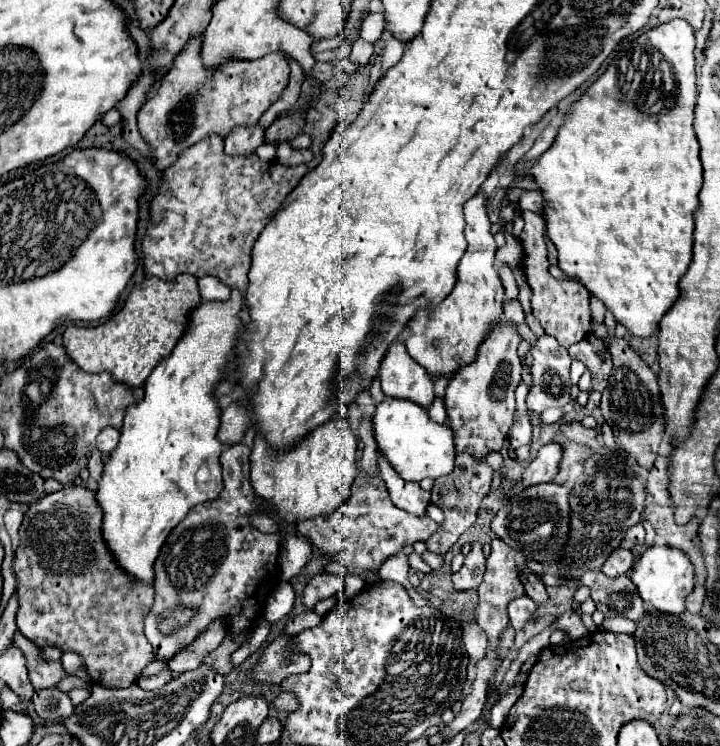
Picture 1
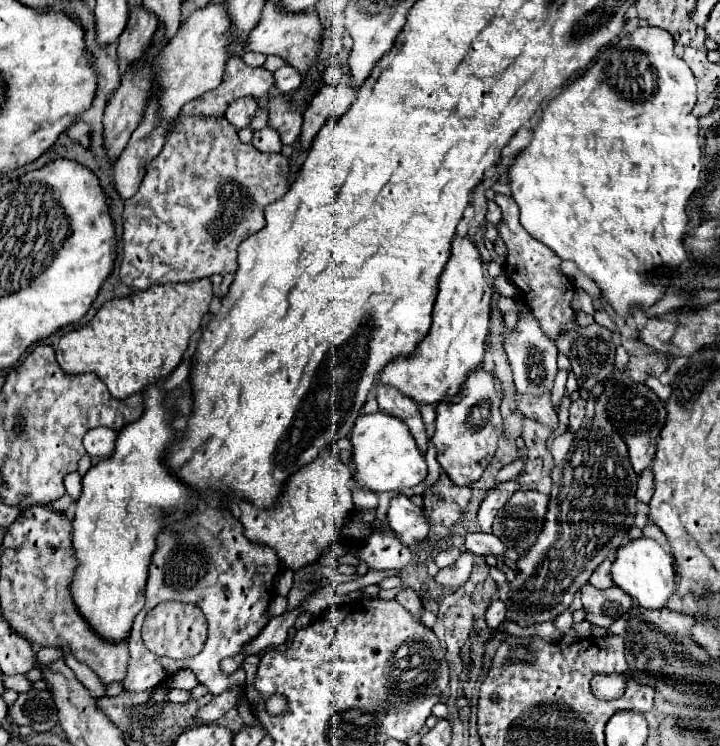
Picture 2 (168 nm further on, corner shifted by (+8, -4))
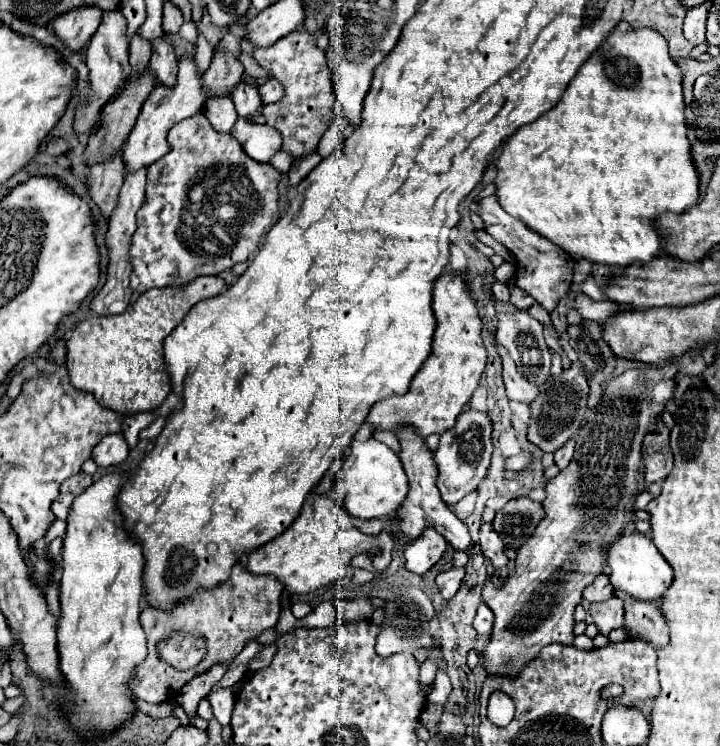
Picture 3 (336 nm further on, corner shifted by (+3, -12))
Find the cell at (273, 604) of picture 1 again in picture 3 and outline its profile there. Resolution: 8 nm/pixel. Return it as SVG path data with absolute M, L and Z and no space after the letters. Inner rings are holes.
M221 688L217 692L211 692L209 696L209 702L213 706L213 712L215 712L215 720L221 724L221 726L229 726L229 720L231 720L231 712L233 712L233 692L229 688Z

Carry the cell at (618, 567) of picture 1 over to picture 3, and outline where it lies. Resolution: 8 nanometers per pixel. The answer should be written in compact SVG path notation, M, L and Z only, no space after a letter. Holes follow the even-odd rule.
M599 574L599 576L583 590L583 598L585 598L587 602L603 602L603 600L611 598L613 592L615 592L615 590L613 590L613 586L611 586L611 582L609 582L609 576Z

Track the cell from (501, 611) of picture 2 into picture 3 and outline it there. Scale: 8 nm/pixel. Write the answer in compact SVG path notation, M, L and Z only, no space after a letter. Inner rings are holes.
M479 604L477 616L475 616L475 620L473 620L473 628L475 628L477 634L481 634L481 636L489 636L489 634L491 634L491 624L493 624L491 610L489 610L485 604Z

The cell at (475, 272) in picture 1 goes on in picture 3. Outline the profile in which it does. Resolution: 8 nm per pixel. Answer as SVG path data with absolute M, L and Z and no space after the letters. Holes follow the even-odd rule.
M451 272L437 278L433 286L433 314L437 324L431 356L413 376L407 394L391 396L389 400L381 400L375 404L375 408L371 408L367 424L373 428L373 432L399 432L411 426L415 428L415 434L423 438L431 434L443 434L455 426L457 416L479 386L479 378L487 362L487 352L481 342L481 318L477 316L475 300L471 298L461 272Z

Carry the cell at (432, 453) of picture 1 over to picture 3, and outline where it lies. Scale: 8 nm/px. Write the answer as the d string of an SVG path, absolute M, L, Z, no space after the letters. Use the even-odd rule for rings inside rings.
M369 438L365 442L357 442L353 440L347 462L343 462L341 468L341 504L343 510L359 520L383 520L385 516L389 516L391 512L395 512L399 508L399 504L405 500L407 496L407 480L405 480L405 472L401 466L399 456L385 446L383 442Z

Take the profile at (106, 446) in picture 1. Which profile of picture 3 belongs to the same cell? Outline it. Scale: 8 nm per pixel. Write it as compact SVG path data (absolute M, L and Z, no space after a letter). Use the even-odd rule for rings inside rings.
M107 434L95 448L93 448L93 460L101 468L117 466L121 464L129 454L129 446L121 434Z

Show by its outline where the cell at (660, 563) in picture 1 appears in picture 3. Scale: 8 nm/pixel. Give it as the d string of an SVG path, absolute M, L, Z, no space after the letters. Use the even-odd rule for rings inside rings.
M639 532L631 534L621 534L607 550L607 566L611 568L609 580L615 586L615 590L635 598L635 600L647 600L647 602L657 602L659 596L663 596L665 588L671 584L671 566L663 560L655 544Z

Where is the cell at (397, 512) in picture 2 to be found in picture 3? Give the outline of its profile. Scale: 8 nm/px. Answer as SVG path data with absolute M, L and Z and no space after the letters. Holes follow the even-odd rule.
M427 528L421 538L413 540L407 548L405 548L405 568L415 572L415 574L425 574L427 570L431 570L445 554L447 544L443 540L443 536L439 532L435 532L433 528Z

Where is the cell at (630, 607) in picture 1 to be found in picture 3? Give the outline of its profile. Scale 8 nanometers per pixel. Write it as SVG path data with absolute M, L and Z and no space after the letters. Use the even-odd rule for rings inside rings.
M613 596L605 602L595 602L591 604L589 608L591 616L593 616L593 622L595 626L599 628L601 634L609 634L613 628L621 626L623 624L623 600Z

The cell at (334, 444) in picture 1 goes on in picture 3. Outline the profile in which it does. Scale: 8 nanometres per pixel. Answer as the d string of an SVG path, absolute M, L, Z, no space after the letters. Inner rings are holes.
M311 492L305 500L299 518L291 524L291 528L263 548L257 548L255 554L249 554L245 568L251 574L275 576L289 594L309 594L321 586L343 579L351 558L357 554L365 554L371 546L391 550L393 540L389 534L367 536L359 532L347 512L343 512L339 500L333 500L327 494L321 496Z

